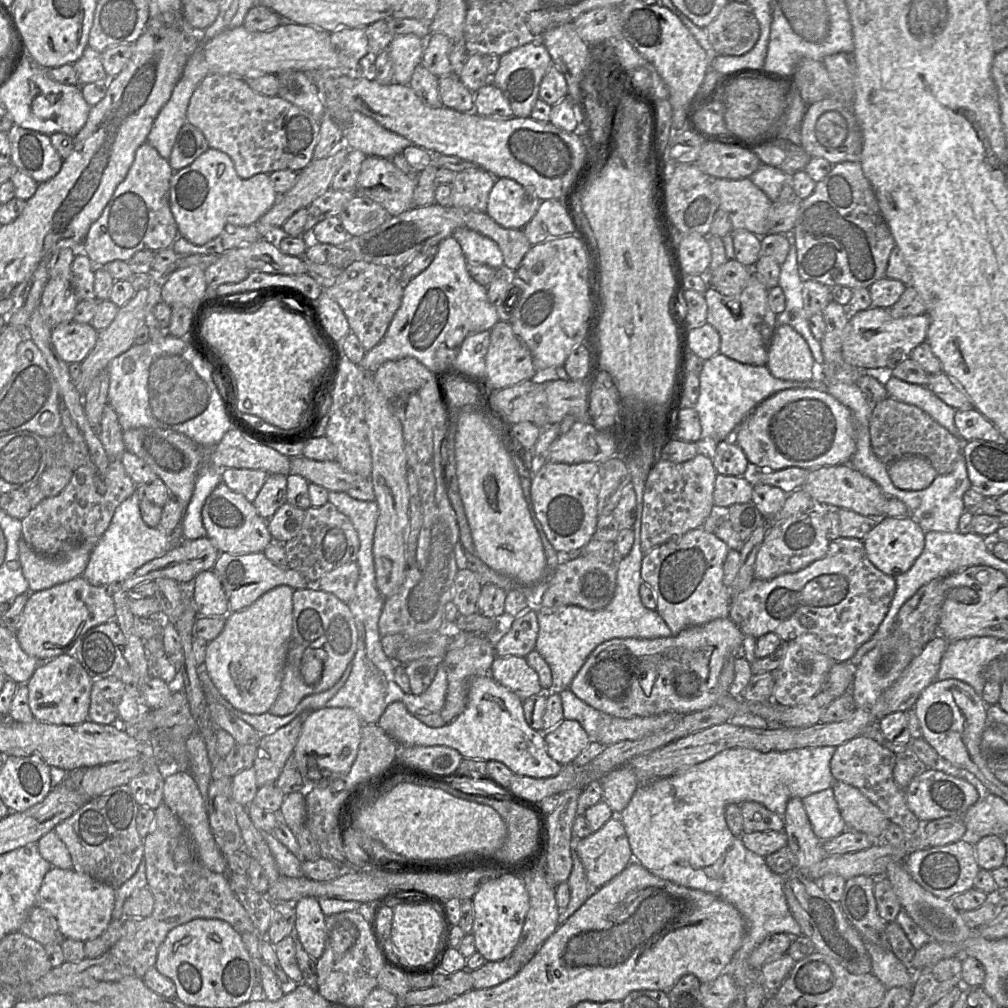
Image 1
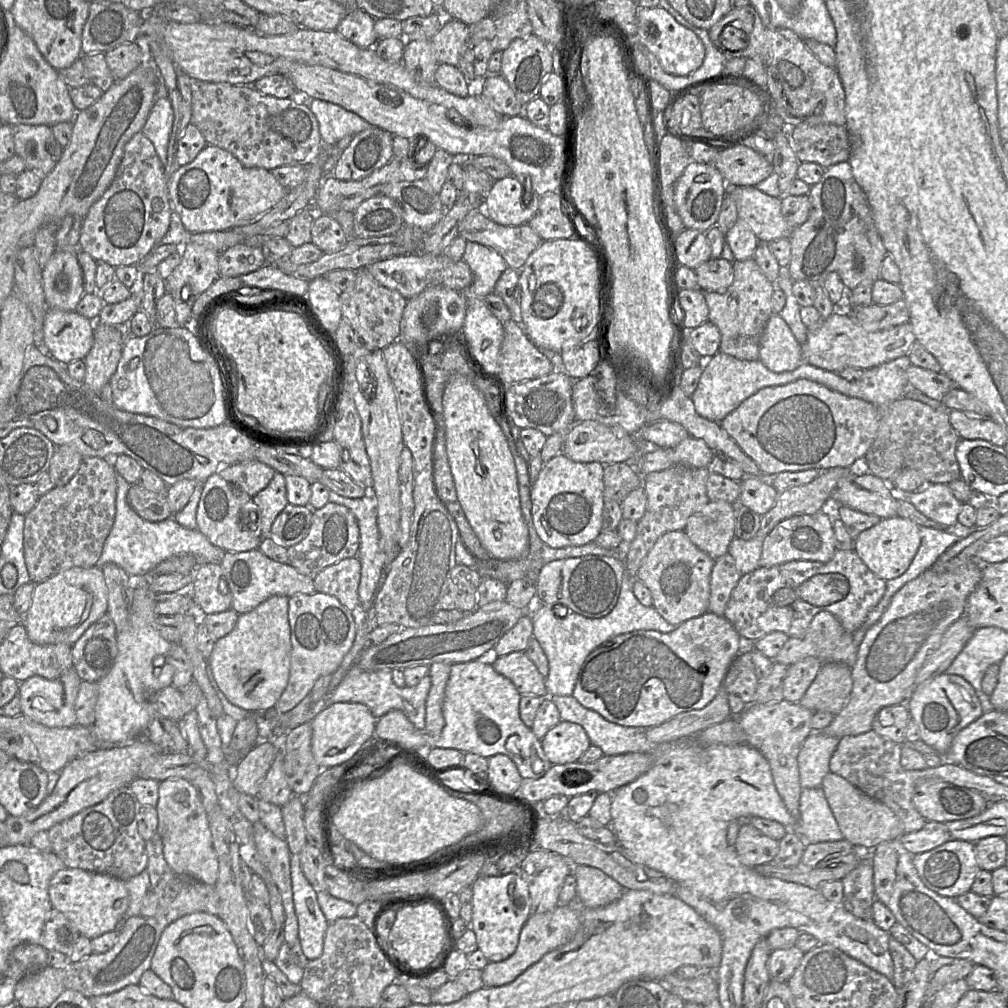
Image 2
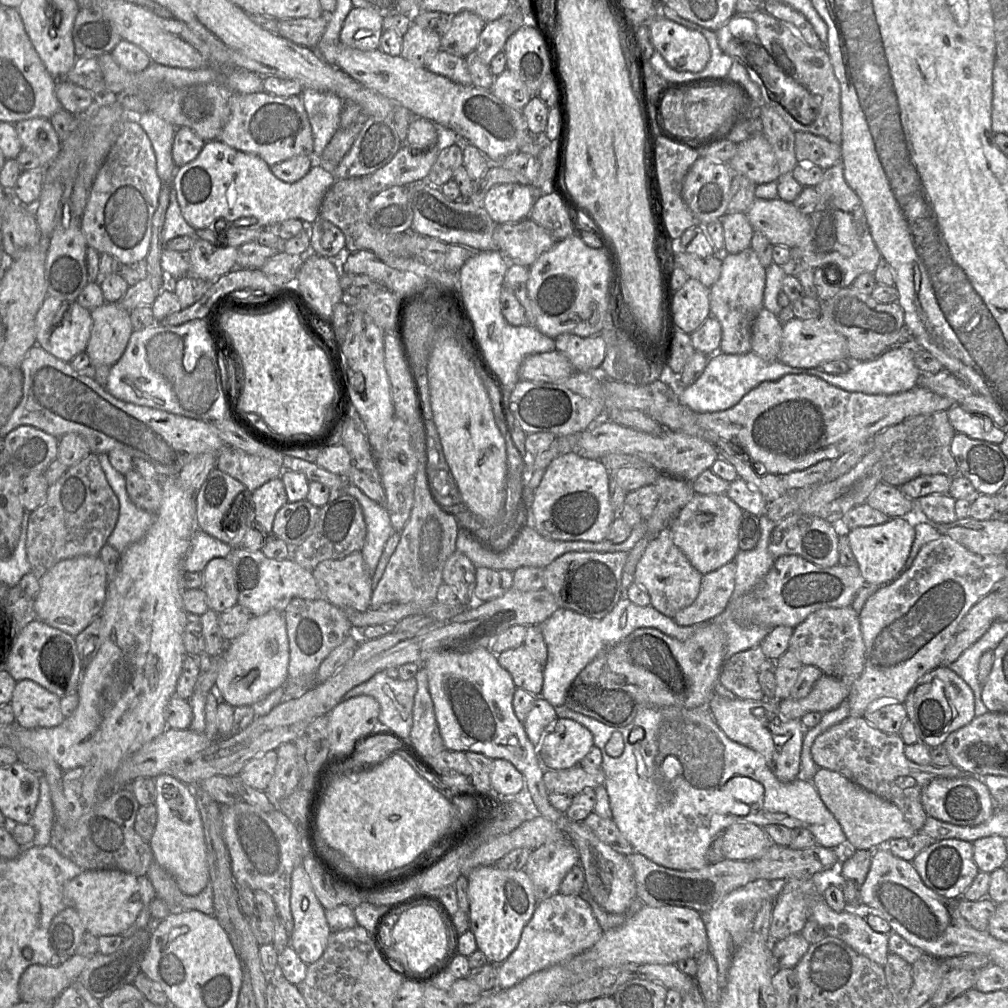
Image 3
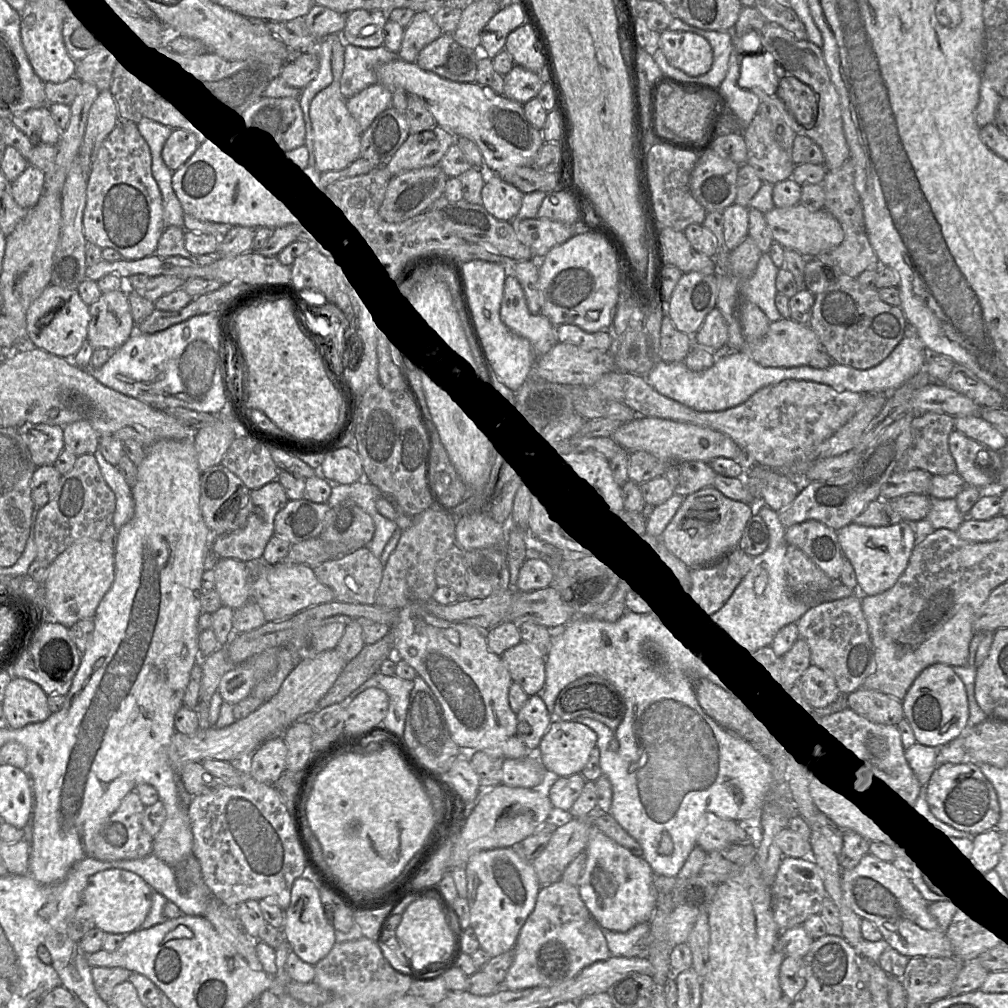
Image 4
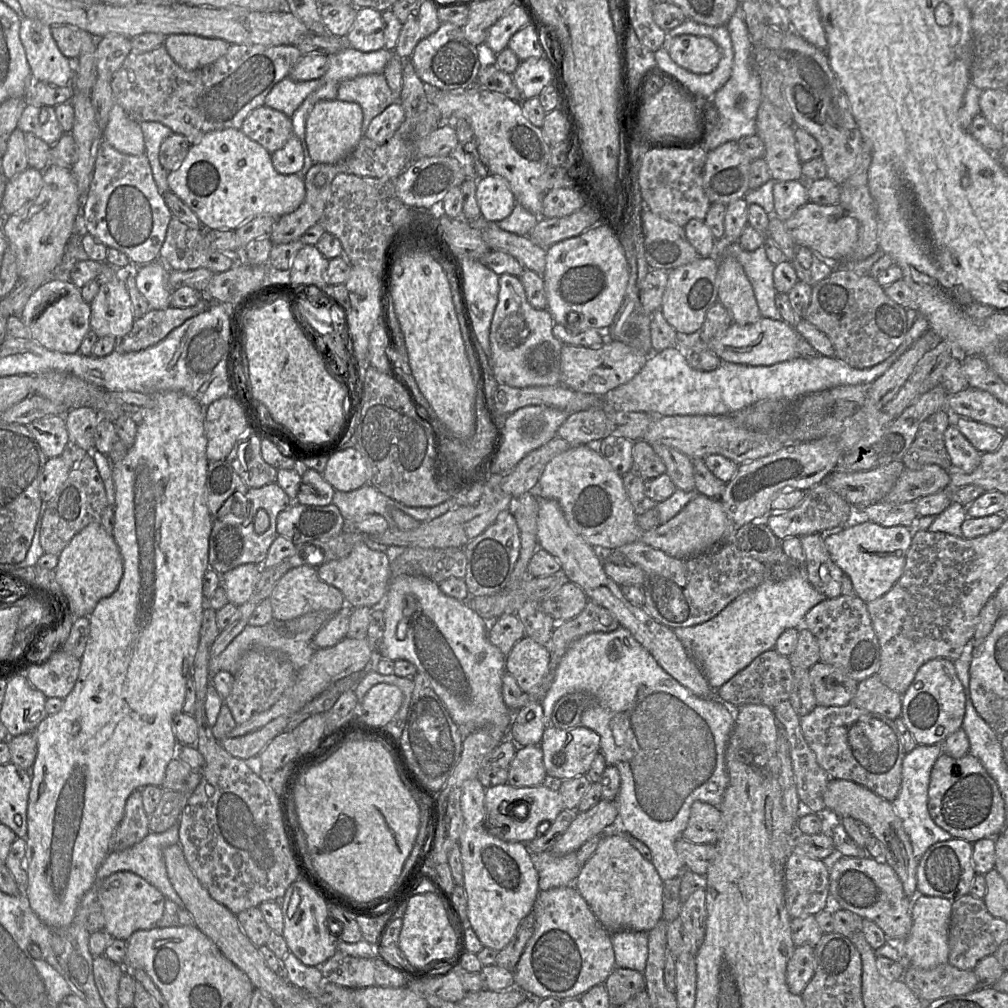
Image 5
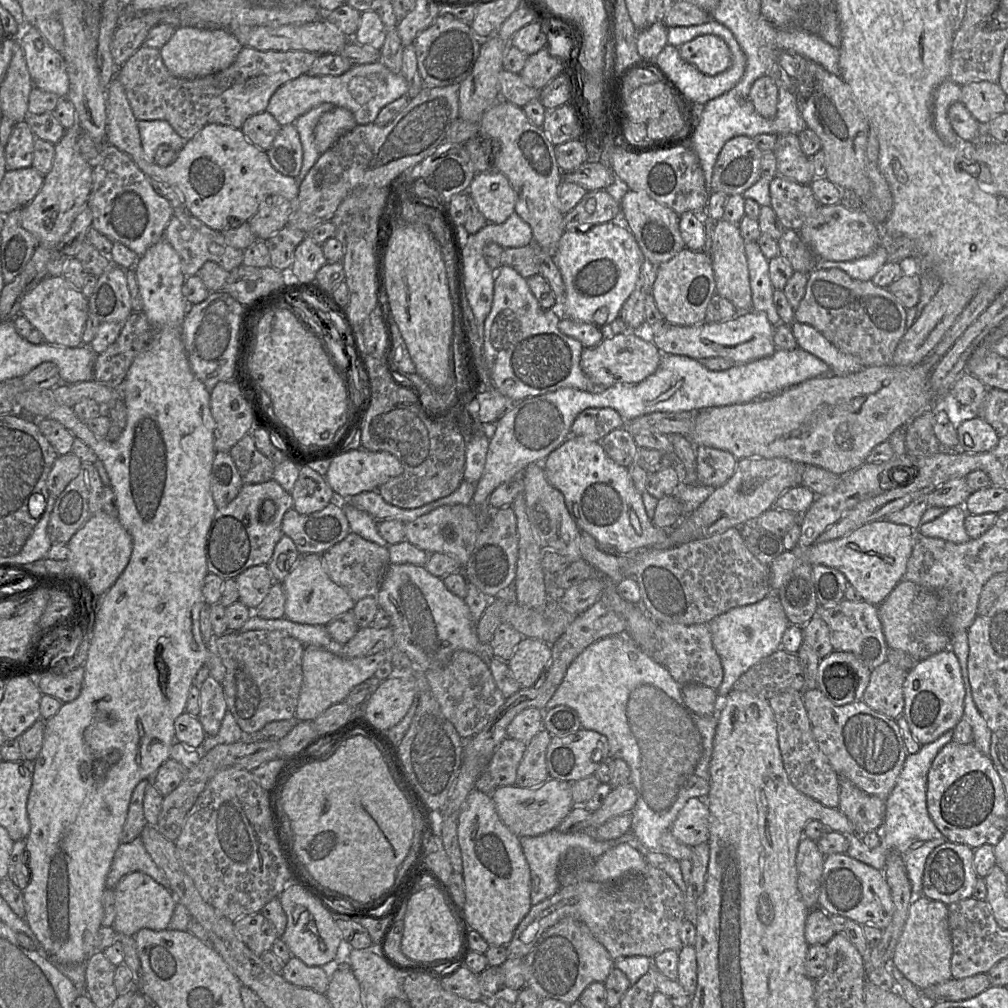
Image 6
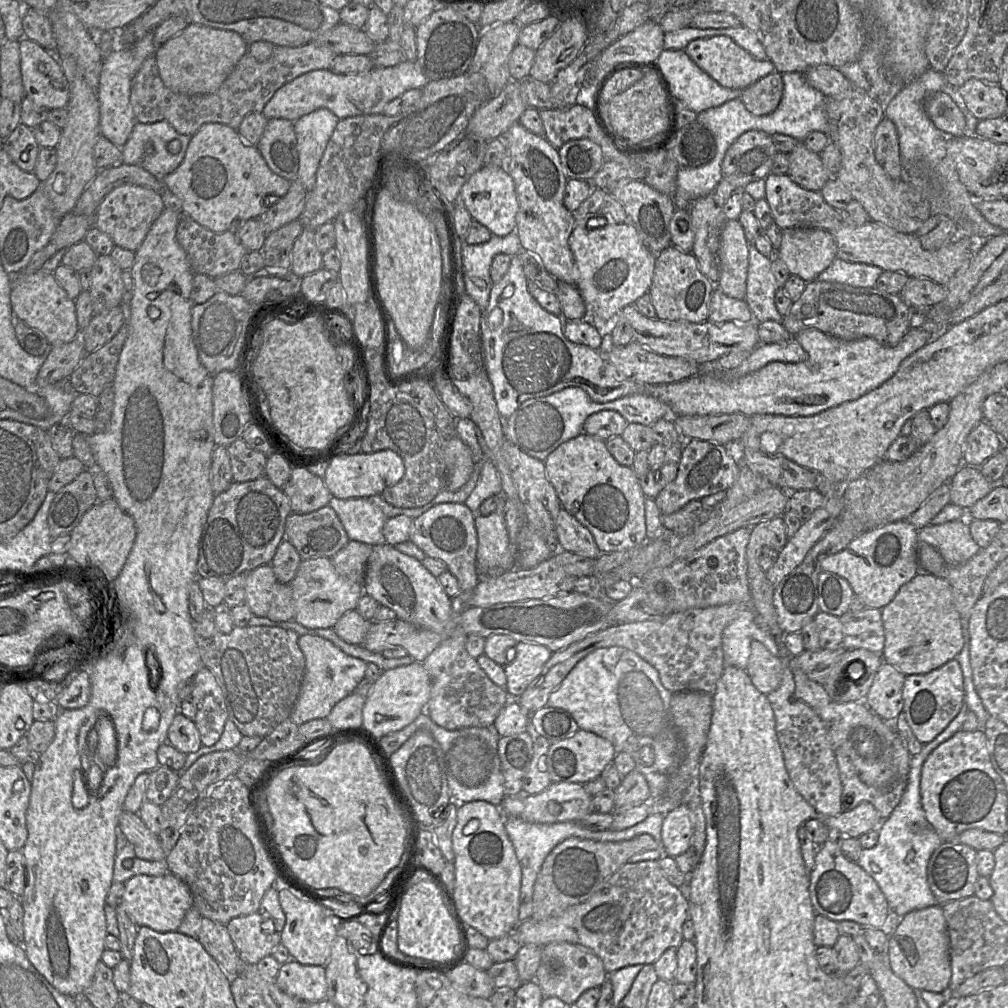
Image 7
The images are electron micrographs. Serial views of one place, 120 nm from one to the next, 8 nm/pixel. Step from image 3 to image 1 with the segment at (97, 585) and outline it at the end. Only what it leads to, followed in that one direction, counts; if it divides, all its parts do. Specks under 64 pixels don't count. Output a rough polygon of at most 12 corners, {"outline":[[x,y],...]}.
{"outline":[[78,576],[29,592],[16,637],[45,662],[114,617]]}

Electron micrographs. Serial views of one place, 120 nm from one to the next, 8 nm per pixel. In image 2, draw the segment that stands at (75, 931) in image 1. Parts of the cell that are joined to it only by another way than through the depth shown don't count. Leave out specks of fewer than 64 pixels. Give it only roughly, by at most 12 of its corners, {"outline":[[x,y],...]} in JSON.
{"outline":[[56,872],[52,907],[89,939],[114,931],[130,905],[124,880]]}

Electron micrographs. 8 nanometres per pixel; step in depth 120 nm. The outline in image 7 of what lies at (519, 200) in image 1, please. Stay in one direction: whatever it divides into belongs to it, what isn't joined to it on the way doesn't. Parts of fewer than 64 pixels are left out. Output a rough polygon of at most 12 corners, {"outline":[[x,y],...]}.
{"outline":[[482,166],[459,203],[494,236],[516,231],[519,203],[505,167]]}

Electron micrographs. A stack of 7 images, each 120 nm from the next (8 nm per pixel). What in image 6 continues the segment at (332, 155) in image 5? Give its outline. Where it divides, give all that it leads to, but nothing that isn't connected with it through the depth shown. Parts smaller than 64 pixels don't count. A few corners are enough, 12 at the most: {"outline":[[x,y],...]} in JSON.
{"outline":[[334,107],[319,119],[314,138],[322,155],[357,125],[353,113]]}

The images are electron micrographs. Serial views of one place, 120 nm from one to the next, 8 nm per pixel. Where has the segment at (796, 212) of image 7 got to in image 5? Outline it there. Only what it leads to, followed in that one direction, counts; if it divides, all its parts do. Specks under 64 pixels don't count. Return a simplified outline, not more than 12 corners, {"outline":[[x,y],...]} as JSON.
{"outline":[[804,180],[775,182],[774,215],[790,218],[808,200]]}

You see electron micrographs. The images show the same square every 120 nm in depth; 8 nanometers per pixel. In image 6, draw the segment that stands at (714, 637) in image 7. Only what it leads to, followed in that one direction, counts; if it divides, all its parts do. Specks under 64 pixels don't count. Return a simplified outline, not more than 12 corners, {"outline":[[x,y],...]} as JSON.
{"outline":[[658,623],[650,658],[678,684],[714,690],[723,668],[708,624]]}

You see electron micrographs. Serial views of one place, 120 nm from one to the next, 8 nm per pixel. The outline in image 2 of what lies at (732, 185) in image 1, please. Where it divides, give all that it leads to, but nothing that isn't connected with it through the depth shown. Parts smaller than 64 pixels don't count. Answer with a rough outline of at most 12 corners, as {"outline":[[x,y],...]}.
{"outline":[[755,186],[729,187],[738,220],[760,242],[790,238],[781,198]]}

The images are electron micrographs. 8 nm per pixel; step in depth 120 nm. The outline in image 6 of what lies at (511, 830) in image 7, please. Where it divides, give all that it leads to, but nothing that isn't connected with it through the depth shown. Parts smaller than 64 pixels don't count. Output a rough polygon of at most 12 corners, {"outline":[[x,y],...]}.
{"outline":[[551,830],[519,838],[531,875],[531,905],[559,889],[557,870],[571,848],[606,843],[593,833]]}

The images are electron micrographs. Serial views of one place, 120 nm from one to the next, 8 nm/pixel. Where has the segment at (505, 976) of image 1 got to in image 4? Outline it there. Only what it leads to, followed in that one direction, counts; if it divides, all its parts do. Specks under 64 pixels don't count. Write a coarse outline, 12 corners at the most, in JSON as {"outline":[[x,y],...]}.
{"outline":[[576,885],[542,886],[501,988],[550,987],[611,957]]}

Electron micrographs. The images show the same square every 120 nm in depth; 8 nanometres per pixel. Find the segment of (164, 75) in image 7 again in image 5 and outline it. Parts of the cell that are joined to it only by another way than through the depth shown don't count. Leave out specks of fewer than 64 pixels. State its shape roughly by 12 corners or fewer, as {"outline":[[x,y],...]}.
{"outline":[[171,34],[163,46],[190,71],[225,55],[216,38]]}

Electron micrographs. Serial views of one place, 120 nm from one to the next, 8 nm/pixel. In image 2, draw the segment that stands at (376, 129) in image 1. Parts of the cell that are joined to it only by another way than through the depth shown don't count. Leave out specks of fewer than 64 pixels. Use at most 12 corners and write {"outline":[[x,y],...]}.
{"outline":[[307,99],[324,146],[373,127],[357,114]]}

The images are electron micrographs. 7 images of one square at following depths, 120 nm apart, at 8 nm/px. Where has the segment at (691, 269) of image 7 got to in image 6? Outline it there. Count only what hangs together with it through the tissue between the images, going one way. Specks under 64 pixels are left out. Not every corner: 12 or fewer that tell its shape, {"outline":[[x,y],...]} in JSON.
{"outline":[[686,247],[657,266],[664,321],[706,321],[716,293],[710,255]]}

